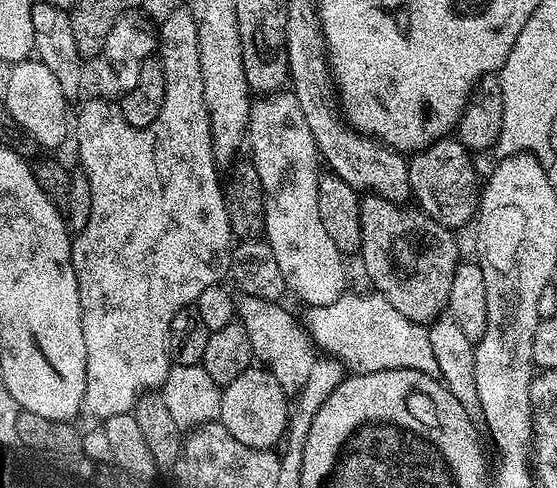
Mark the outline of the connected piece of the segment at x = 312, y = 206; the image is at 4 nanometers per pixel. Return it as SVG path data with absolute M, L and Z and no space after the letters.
M285 90L271 97L262 99L265 100L262 104L259 102L252 103L250 110L250 122L247 125L247 148L251 150L251 156L249 156L251 163L257 170L258 178L261 180L263 197L266 199L265 210L266 210L266 230L264 232L264 237L269 244L270 248L273 250L273 254L276 255L276 261L280 264L281 274L285 277L285 282L287 284L288 291L294 296L294 294L305 303L306 307L316 308L317 306L327 306L332 305L333 302L337 302L337 298L343 296L344 292L348 289L349 284L347 284L347 272L345 270L345 260L344 253L342 253L339 247L336 246L333 238L326 233L325 226L322 225L321 212L320 212L320 202L319 202L319 178L321 175L321 157L319 154L319 149L316 146L316 140L313 138L313 132L309 128L309 122L305 119L305 114L302 113L301 104L297 102L297 98L294 91Z

